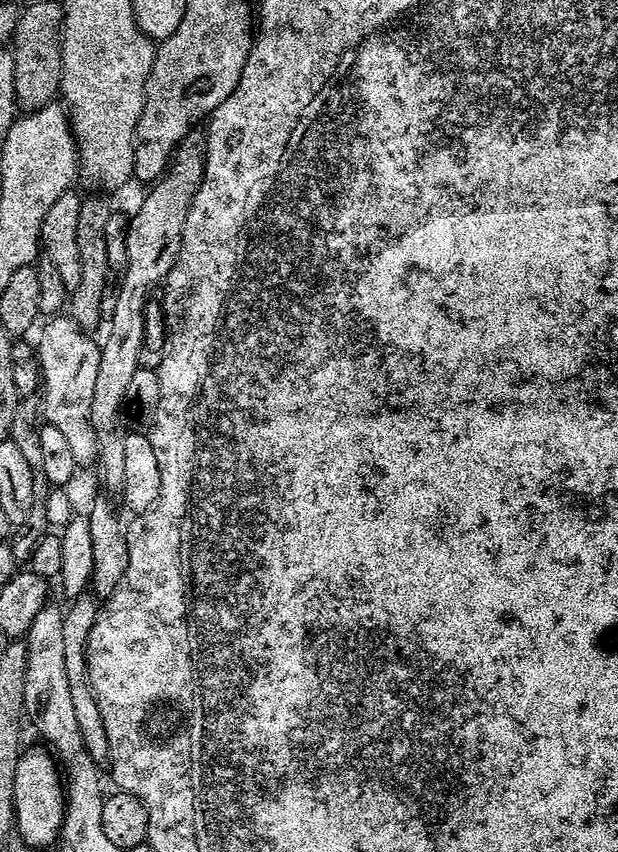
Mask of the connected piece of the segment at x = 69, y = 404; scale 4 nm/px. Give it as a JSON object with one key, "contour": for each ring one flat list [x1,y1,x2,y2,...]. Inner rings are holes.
{"contour":[[61,314,41,330,40,344,38,343,42,373,42,416,46,423,62,433,70,451,74,453,77,466,95,465,98,454,94,426,90,426,90,405,98,379,100,344,88,336,91,335,85,329,78,327,67,315]]}

